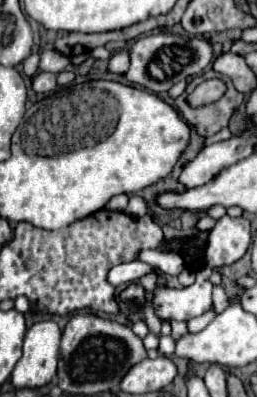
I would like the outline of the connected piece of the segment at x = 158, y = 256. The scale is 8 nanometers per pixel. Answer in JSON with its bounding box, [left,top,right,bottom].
[137,249,183,275]

